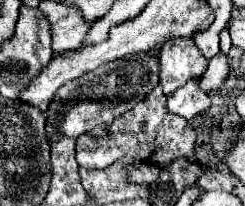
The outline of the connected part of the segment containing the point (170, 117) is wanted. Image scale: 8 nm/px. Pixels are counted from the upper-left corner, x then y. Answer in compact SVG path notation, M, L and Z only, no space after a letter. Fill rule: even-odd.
M154 88L150 96L146 96L140 104L136 104L132 110L118 116L110 126L106 136L90 136L82 134L76 138L76 160L84 168L106 168L108 164L114 164L118 158L126 154L136 154L148 164L154 164L164 168L168 162L176 158L194 156L192 146L196 140L194 128L188 124L186 118L166 112L166 96L162 88Z

